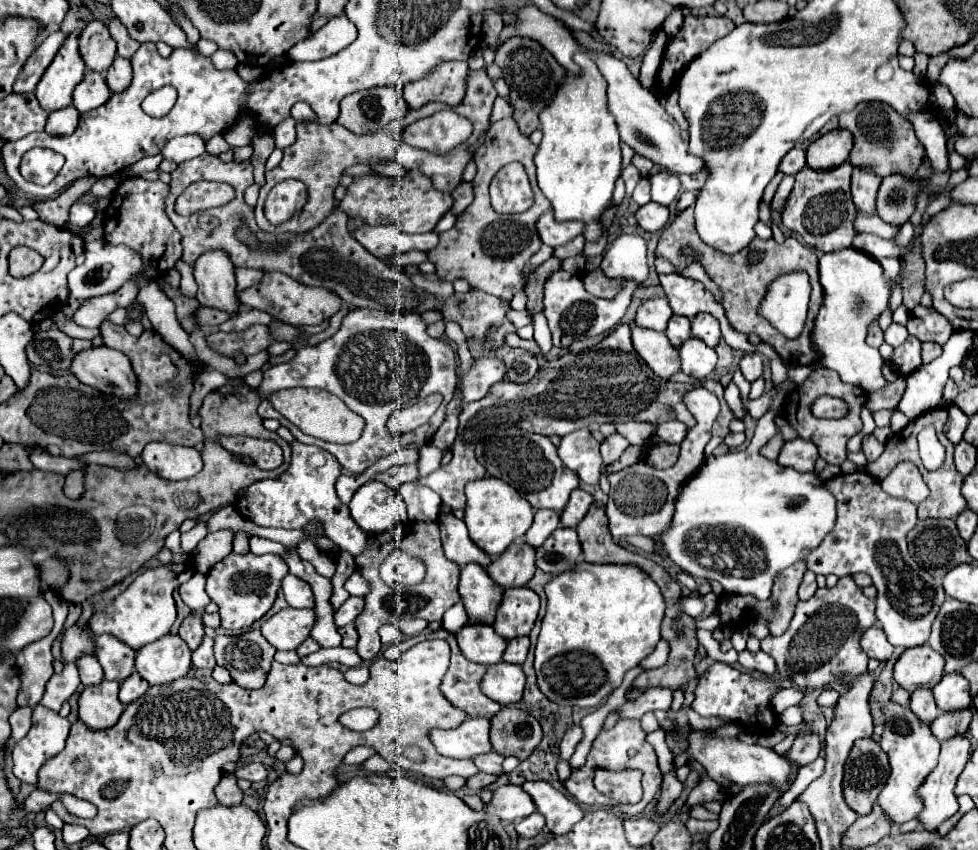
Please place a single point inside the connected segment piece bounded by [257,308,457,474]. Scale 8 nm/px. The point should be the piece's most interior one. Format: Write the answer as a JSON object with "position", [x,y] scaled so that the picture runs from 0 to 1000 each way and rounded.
{"position":[385,424]}

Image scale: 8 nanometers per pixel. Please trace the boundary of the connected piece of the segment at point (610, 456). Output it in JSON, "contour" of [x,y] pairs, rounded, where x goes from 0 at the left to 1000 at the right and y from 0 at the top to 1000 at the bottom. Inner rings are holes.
{"contour":[[[632,508],[627,509],[623,514],[619,515],[613,524],[613,533],[618,547],[626,546],[632,541],[632,532],[630,532],[630,525],[628,521],[628,514],[634,514]]]}

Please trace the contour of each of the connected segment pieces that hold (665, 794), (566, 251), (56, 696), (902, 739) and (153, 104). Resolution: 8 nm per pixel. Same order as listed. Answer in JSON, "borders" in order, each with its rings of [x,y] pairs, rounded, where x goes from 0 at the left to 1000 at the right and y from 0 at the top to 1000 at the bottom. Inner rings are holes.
{"borders":[[[[690,906],[680,911],[676,922],[676,939],[670,946],[670,958],[678,960],[688,948],[688,944],[696,936],[696,932],[698,932],[698,922],[690,915]]],[[[588,278],[588,280],[586,280],[586,282],[582,282],[580,287],[565,292],[565,301],[576,306],[576,304],[582,304],[582,301],[596,299],[596,287],[598,287],[598,280],[596,280],[596,278]]],[[[77,779],[69,781],[62,793],[54,793],[52,795],[52,800],[48,802],[46,816],[44,816],[40,828],[50,833],[50,835],[54,835],[54,838],[60,838],[62,828],[79,812],[81,802],[83,800],[81,800],[81,791],[79,791]]],[[[909,826],[903,838],[907,842],[907,849],[905,849],[905,861],[903,861],[903,868],[899,875],[909,887],[911,913],[909,913],[909,920],[905,922],[905,927],[901,929],[897,946],[901,948],[905,962],[911,969],[921,972],[927,965],[934,965],[944,951],[944,941],[938,934],[938,929],[946,920],[950,908],[958,901],[960,873],[956,871],[956,866],[952,866],[950,854],[944,852],[942,847],[938,847],[938,842],[929,833]]],[[[167,101],[154,108],[144,125],[152,136],[169,136],[179,125],[179,118],[181,118],[181,106],[177,101]]]]}

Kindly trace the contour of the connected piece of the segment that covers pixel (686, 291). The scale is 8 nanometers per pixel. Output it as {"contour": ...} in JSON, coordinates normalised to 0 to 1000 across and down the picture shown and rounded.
{"contour":[[[676,322],[676,332],[678,332],[678,341],[682,346],[682,353],[684,353],[686,362],[688,362],[688,369],[709,374],[715,367],[725,367],[735,378],[738,396],[743,400],[743,405],[747,409],[758,409],[762,414],[771,412],[786,422],[794,418],[788,406],[778,402],[776,406],[770,407],[770,405],[764,402],[762,393],[752,391],[745,384],[739,362],[731,355],[729,346],[719,339],[717,332],[707,329],[707,327],[698,327],[696,322]]]}

